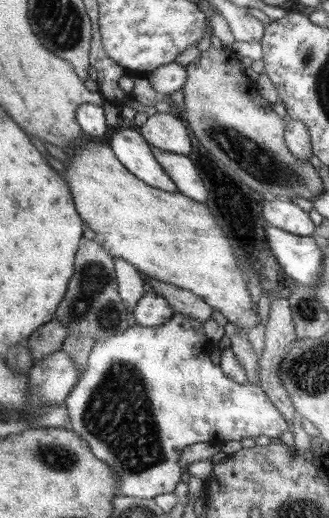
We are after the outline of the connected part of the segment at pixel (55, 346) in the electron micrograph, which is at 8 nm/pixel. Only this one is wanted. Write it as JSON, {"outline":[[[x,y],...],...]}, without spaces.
{"outline":[[[50,320],[49,323],[34,331],[26,341],[33,363],[39,362],[44,356],[57,352],[68,338],[68,329],[60,320]]]}

